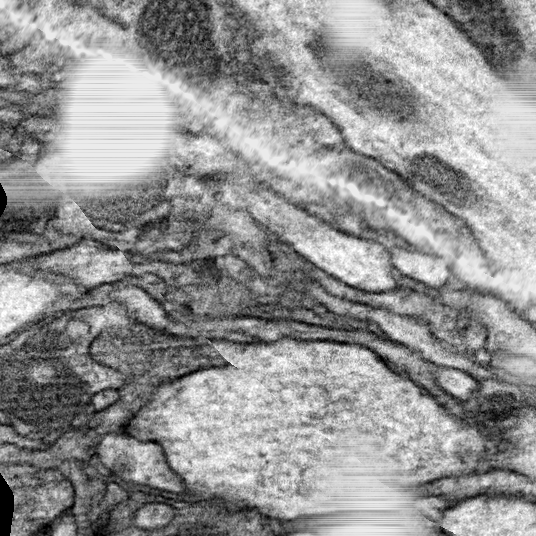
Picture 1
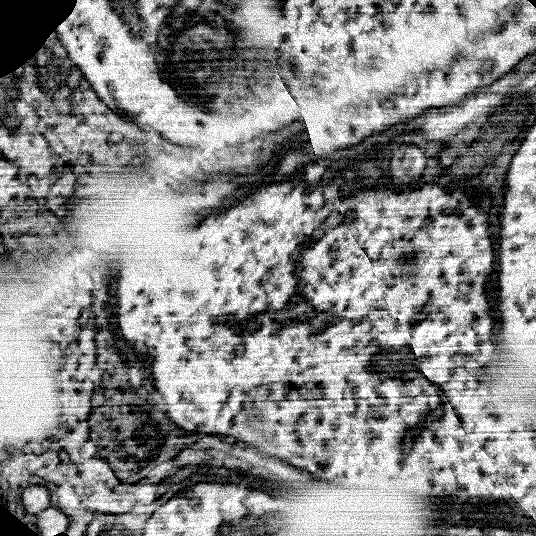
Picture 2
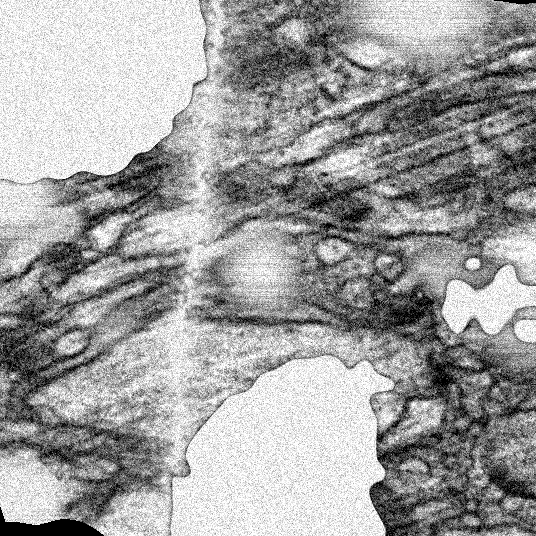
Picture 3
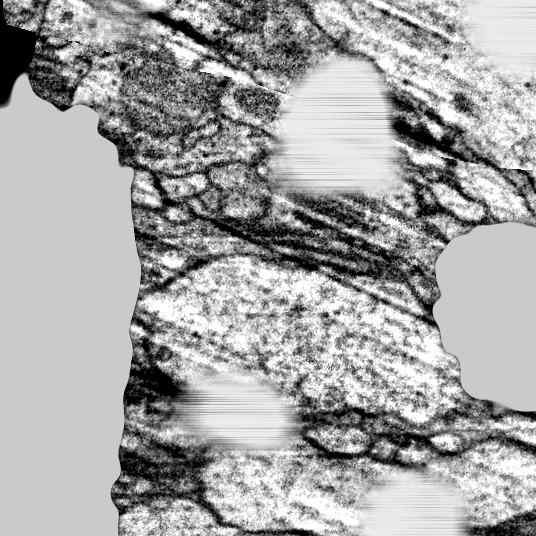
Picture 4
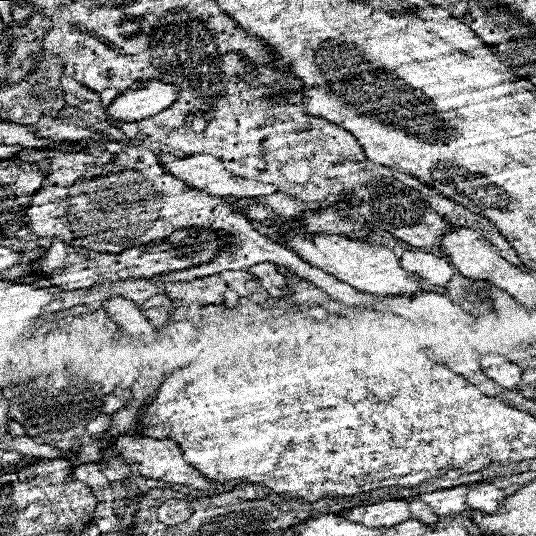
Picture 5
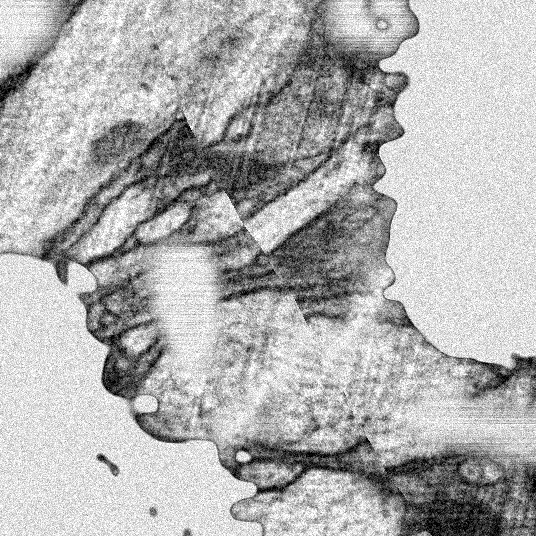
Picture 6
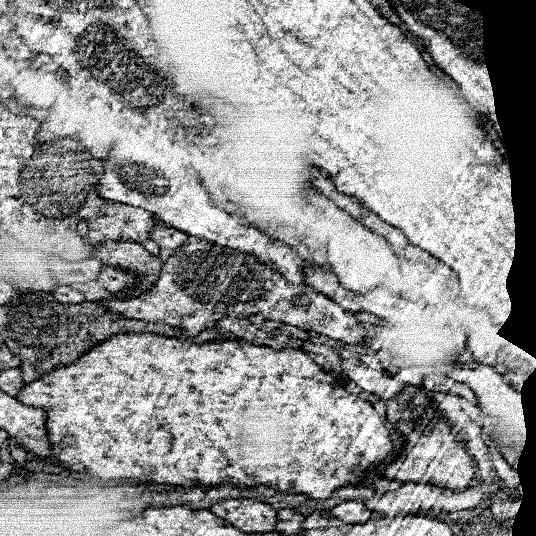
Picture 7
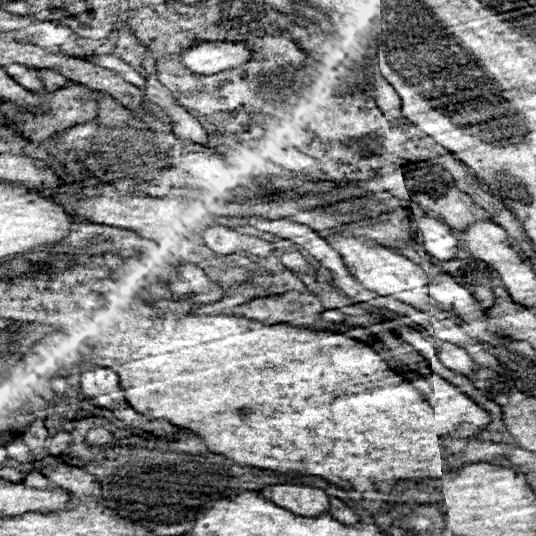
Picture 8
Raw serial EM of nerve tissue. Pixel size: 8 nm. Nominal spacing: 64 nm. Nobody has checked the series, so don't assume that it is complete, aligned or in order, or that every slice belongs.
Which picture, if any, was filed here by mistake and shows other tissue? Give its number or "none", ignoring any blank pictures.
2

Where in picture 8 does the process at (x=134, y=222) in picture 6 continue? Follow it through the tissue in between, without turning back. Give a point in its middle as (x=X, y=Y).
(x=490, y=242)

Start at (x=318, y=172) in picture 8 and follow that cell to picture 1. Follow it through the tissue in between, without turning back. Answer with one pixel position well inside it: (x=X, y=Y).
(x=201, y=156)

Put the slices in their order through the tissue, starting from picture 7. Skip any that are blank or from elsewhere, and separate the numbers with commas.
7, 4, 6, 1, 5, 3, 8

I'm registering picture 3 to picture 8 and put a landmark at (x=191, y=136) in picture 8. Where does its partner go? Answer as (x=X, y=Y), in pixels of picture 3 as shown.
(x=367, y=130)

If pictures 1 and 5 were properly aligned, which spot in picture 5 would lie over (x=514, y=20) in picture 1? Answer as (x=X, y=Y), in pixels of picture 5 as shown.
(x=517, y=16)

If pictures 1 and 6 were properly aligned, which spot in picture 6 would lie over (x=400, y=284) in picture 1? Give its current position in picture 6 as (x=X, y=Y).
(x=182, y=239)

